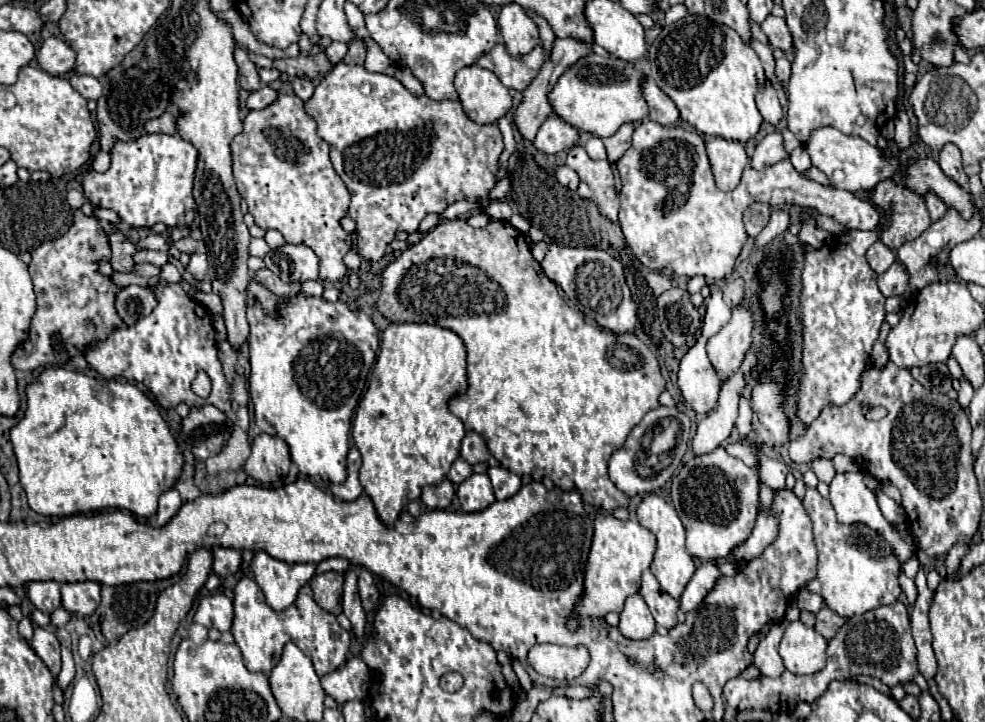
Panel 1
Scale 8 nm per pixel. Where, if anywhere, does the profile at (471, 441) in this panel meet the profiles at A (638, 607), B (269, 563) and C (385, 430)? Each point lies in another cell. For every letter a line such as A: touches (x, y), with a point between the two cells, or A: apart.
A: apart
B: apart
C: touches (461, 443)

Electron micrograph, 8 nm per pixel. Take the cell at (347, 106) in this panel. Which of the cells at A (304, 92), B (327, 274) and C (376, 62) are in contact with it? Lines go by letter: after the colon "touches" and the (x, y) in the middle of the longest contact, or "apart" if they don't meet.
A: touches (313, 93)
B: touches (329, 156)
C: touches (376, 72)

